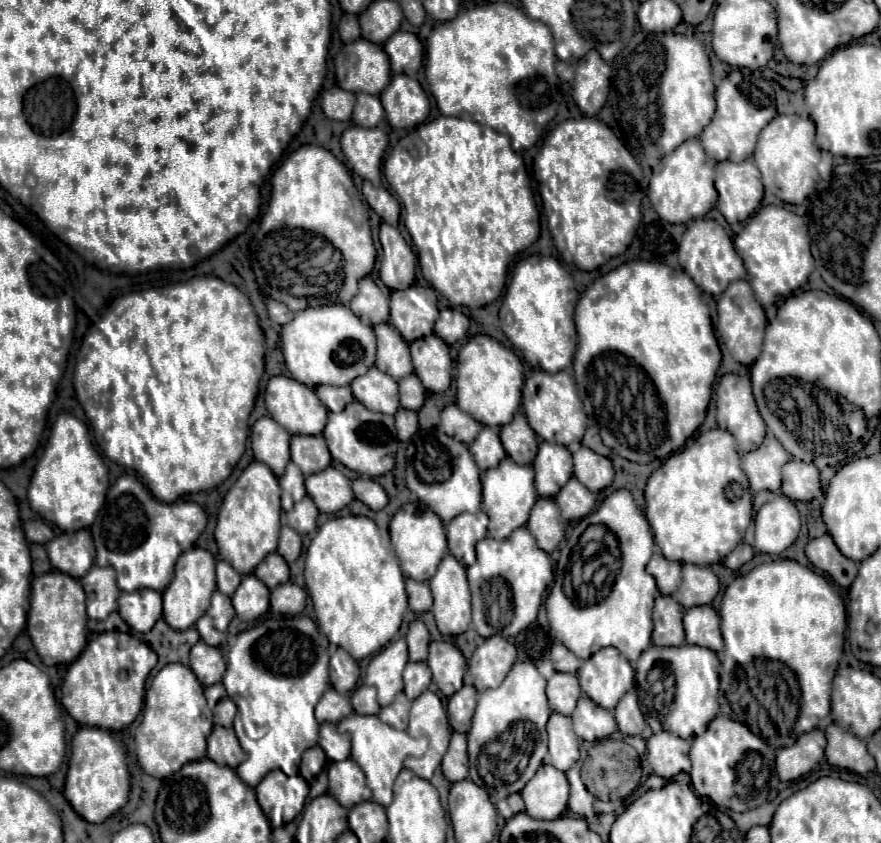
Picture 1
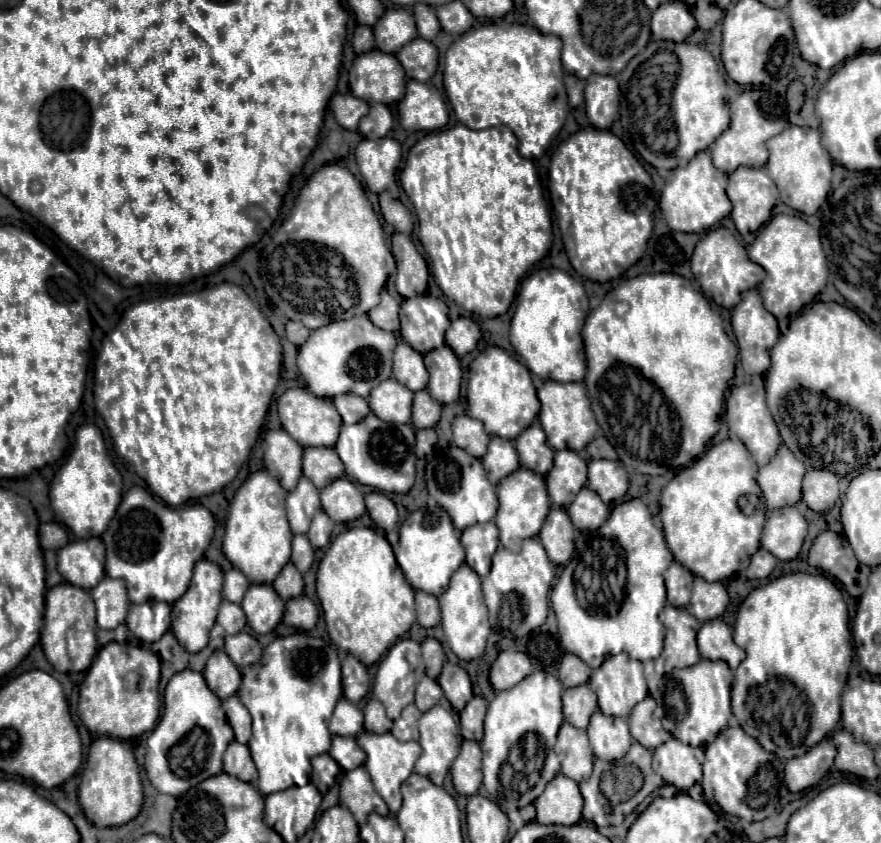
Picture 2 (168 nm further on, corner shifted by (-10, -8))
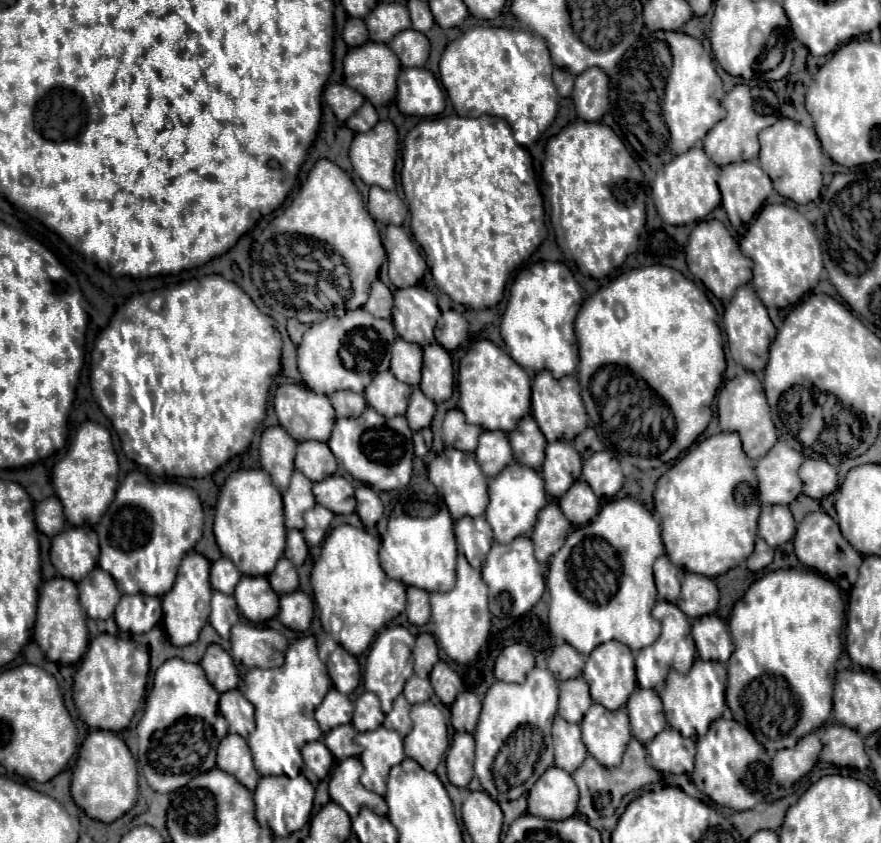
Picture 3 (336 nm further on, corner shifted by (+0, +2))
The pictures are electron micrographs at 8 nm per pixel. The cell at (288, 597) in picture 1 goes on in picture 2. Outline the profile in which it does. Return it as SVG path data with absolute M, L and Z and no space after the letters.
M297 596L295 600L287 600L285 616L283 616L283 622L287 626L311 630L311 628L315 628L317 618L319 618L319 612L317 612L317 606L313 604L311 598Z

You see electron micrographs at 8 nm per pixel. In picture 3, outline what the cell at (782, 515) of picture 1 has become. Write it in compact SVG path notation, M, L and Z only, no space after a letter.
M767 506L759 516L759 536L769 546L781 546L795 534L795 522L787 506Z

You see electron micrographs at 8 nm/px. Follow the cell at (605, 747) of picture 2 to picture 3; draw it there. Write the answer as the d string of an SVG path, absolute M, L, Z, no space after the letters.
M593 704L581 720L583 742L589 754L605 768L615 768L631 742L631 726L625 708L605 710Z

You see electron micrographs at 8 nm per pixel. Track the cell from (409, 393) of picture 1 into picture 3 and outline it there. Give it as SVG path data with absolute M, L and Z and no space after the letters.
M413 388L409 408L407 408L407 414L405 414L411 430L427 428L433 420L433 414L435 414L435 402L425 398L425 394L419 388Z

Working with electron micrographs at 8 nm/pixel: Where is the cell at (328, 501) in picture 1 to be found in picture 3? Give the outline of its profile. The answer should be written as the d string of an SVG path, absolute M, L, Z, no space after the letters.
M333 474L321 482L315 482L313 494L321 506L333 514L351 514L355 510L355 489L343 476Z

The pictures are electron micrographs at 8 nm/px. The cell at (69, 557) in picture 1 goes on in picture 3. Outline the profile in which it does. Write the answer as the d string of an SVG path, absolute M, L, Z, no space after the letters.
M91 526L63 530L51 542L51 562L55 570L73 582L83 580L97 566L97 558L99 540Z

